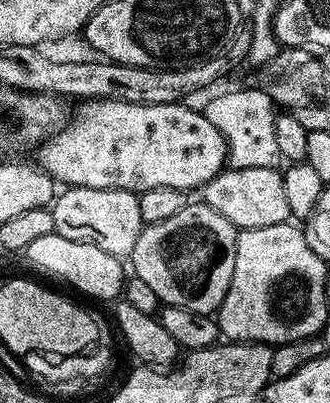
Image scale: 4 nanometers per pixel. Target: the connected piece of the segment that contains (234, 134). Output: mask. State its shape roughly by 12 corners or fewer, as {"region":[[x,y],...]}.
{"region":[[233,91],[203,114],[235,169],[277,167],[278,112],[267,93]]}

